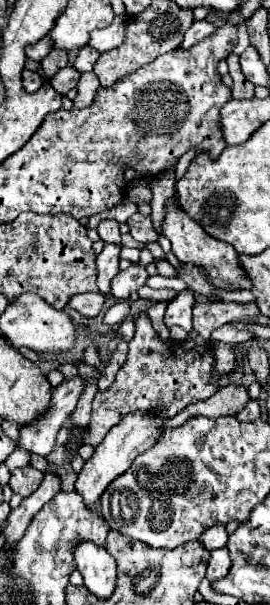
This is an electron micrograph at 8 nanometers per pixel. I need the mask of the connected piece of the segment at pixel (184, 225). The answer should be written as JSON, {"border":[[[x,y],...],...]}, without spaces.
{"border":[[[170,198],[166,202],[166,220],[164,220],[164,230],[162,234],[170,240],[172,244],[172,252],[180,262],[190,262],[198,268],[204,270],[208,282],[220,290],[250,290],[252,282],[246,278],[246,272],[242,270],[238,252],[234,250],[234,246],[226,244],[226,242],[218,242],[214,238],[210,238],[200,226],[198,222],[194,222],[178,204],[174,198]]]}

